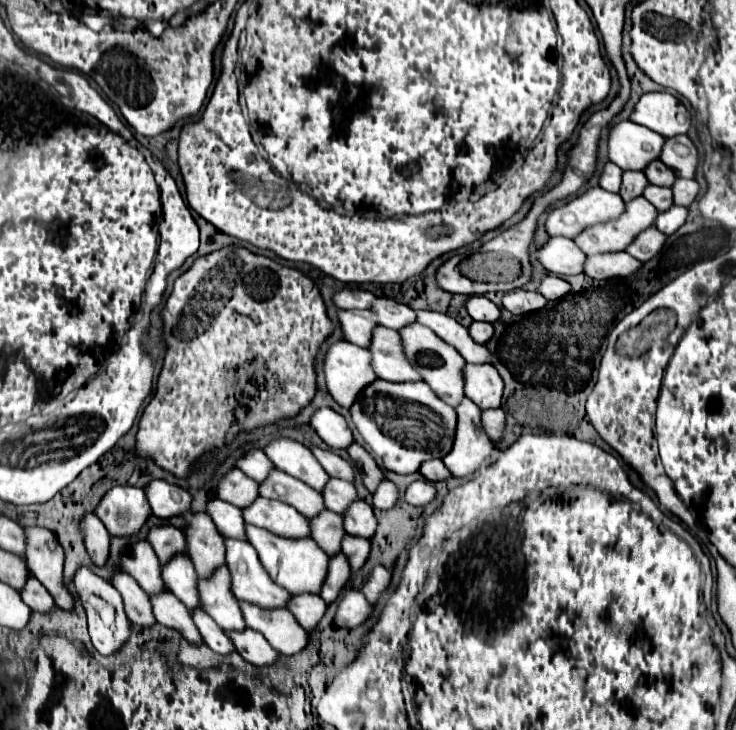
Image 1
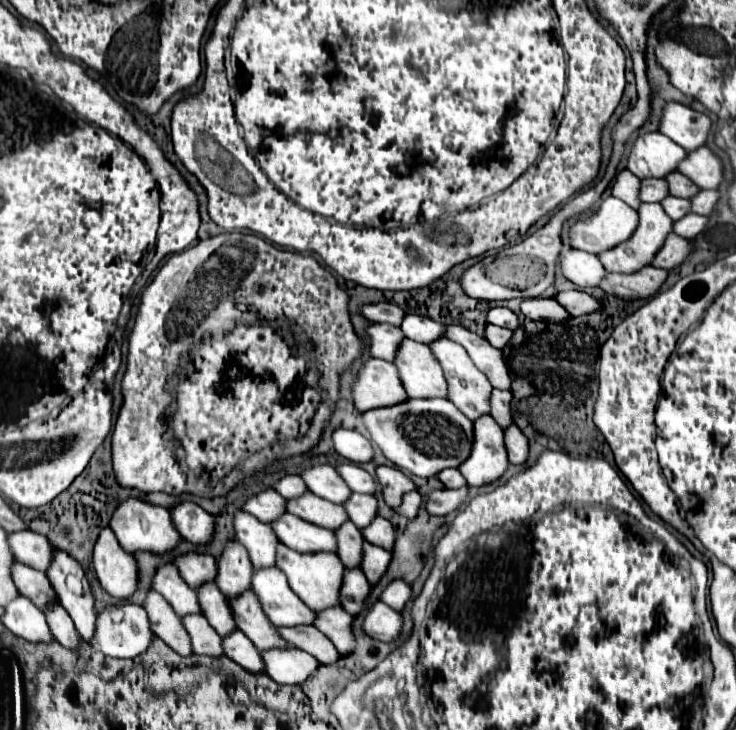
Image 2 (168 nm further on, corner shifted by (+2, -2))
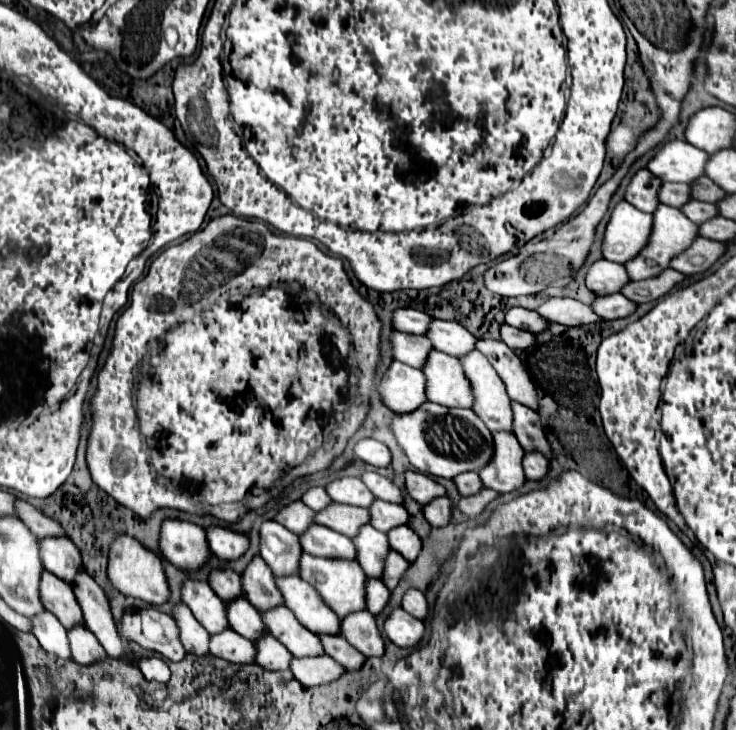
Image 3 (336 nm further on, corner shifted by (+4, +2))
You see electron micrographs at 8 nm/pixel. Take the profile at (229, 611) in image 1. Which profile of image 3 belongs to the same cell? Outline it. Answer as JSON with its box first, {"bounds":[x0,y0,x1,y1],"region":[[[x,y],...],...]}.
{"bounds":[264,607,324,657],"region":[[[276,607],[270,611],[264,611],[264,623],[270,631],[272,637],[276,637],[280,643],[286,645],[286,649],[294,655],[294,657],[318,657],[324,655],[324,647],[320,645],[320,637],[308,629],[304,629],[304,625],[300,625],[300,621],[296,621],[294,613],[288,607]]]}

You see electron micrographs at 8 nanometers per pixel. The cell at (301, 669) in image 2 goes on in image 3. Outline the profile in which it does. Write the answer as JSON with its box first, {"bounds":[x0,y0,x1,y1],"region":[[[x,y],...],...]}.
{"bounds":[290,657,346,685],"region":[[[304,657],[294,659],[290,665],[290,671],[302,685],[326,685],[336,681],[336,677],[342,677],[346,671],[342,665],[338,665],[332,657]]]}

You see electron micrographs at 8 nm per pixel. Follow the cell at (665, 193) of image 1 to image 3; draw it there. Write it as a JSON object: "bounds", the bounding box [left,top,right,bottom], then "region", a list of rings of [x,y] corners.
{"bounds":[680,199,720,223],"region":[[[696,199],[690,201],[690,203],[686,203],[680,211],[682,211],[690,221],[694,221],[694,223],[704,223],[704,221],[720,215],[720,211],[716,209],[716,205],[712,205],[712,203],[702,203],[702,201],[696,201]]]}

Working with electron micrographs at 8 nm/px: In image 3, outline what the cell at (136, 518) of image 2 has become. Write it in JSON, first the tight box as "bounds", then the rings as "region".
{"bounds":[160,519,212,571],"region":[[[168,519],[162,523],[160,549],[164,559],[182,571],[200,571],[212,557],[206,531],[194,523]]]}

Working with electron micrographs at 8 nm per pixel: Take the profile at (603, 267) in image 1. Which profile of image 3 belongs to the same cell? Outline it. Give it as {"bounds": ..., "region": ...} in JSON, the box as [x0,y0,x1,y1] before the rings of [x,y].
{"bounds":[622,269,686,303],"region":[[[668,269],[664,271],[662,277],[656,277],[656,279],[644,279],[644,281],[632,281],[628,283],[626,289],[622,289],[622,293],[632,299],[634,303],[650,303],[650,301],[656,301],[660,299],[662,295],[670,293],[678,283],[682,283],[686,279],[686,275],[674,271],[674,269]]]}

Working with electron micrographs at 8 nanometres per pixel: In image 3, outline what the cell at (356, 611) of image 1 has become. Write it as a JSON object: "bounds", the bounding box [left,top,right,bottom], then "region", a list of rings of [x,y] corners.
{"bounds":[384,609,424,647],"region":[[[396,609],[384,623],[386,637],[398,647],[416,647],[424,637],[424,623],[404,609]]]}

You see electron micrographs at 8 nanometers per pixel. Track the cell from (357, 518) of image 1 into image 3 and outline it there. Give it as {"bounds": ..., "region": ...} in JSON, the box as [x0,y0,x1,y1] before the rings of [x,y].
{"bounds":[388,525,420,561],"region":[[[406,525],[402,527],[394,527],[388,533],[388,541],[392,545],[392,549],[396,549],[400,555],[404,555],[408,561],[416,559],[416,553],[420,553],[420,537]]]}

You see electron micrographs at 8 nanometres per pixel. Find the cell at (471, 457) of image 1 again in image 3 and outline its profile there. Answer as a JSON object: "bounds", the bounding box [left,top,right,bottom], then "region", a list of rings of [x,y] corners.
{"bounds":[478,433,526,493],"region":[[[492,433],[494,435],[494,457],[478,471],[486,487],[498,493],[512,493],[526,483],[522,469],[522,459],[526,451],[516,441],[512,433]]]}

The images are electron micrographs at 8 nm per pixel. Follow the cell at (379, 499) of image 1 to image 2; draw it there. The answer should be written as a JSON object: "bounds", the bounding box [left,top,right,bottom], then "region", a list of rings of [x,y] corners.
{"bounds":[394,491,424,519],"region":[[[414,491],[414,493],[406,493],[406,497],[402,499],[402,505],[396,507],[394,511],[396,511],[398,515],[406,517],[406,519],[412,519],[412,517],[416,517],[418,509],[422,507],[422,503],[424,503],[424,499],[422,499],[422,495],[420,495],[418,491]]]}

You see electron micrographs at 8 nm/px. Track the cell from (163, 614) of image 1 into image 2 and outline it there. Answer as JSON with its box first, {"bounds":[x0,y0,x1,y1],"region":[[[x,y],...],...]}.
{"bounds":[182,613,222,655],"region":[[[190,613],[182,617],[182,625],[186,633],[190,633],[190,645],[194,655],[222,655],[222,637],[208,625],[208,621],[200,613]]]}

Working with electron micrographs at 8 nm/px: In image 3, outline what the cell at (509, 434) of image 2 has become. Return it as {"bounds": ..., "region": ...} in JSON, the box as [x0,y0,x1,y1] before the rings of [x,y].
{"bounds":[522,453,550,481],"region":[[[526,453],[522,465],[524,465],[526,477],[532,479],[532,481],[542,481],[542,479],[548,477],[550,463],[542,453]]]}

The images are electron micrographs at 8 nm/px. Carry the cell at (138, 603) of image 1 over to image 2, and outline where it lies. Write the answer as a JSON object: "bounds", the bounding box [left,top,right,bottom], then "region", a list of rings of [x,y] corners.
{"bounds":[142,591,192,655],"region":[[[148,591],[142,607],[150,617],[150,627],[154,629],[154,635],[158,635],[164,643],[168,643],[176,653],[192,655],[190,639],[182,629],[180,617],[172,611],[170,605],[166,605],[162,595],[158,595],[156,591]]]}

